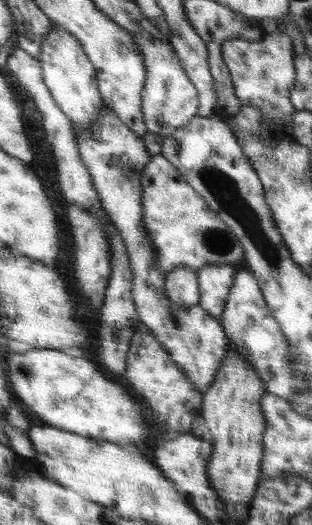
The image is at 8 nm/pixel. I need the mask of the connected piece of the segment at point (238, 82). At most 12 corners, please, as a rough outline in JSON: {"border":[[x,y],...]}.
{"border":[[292,40],[222,44],[235,97],[264,121],[296,111]]}

